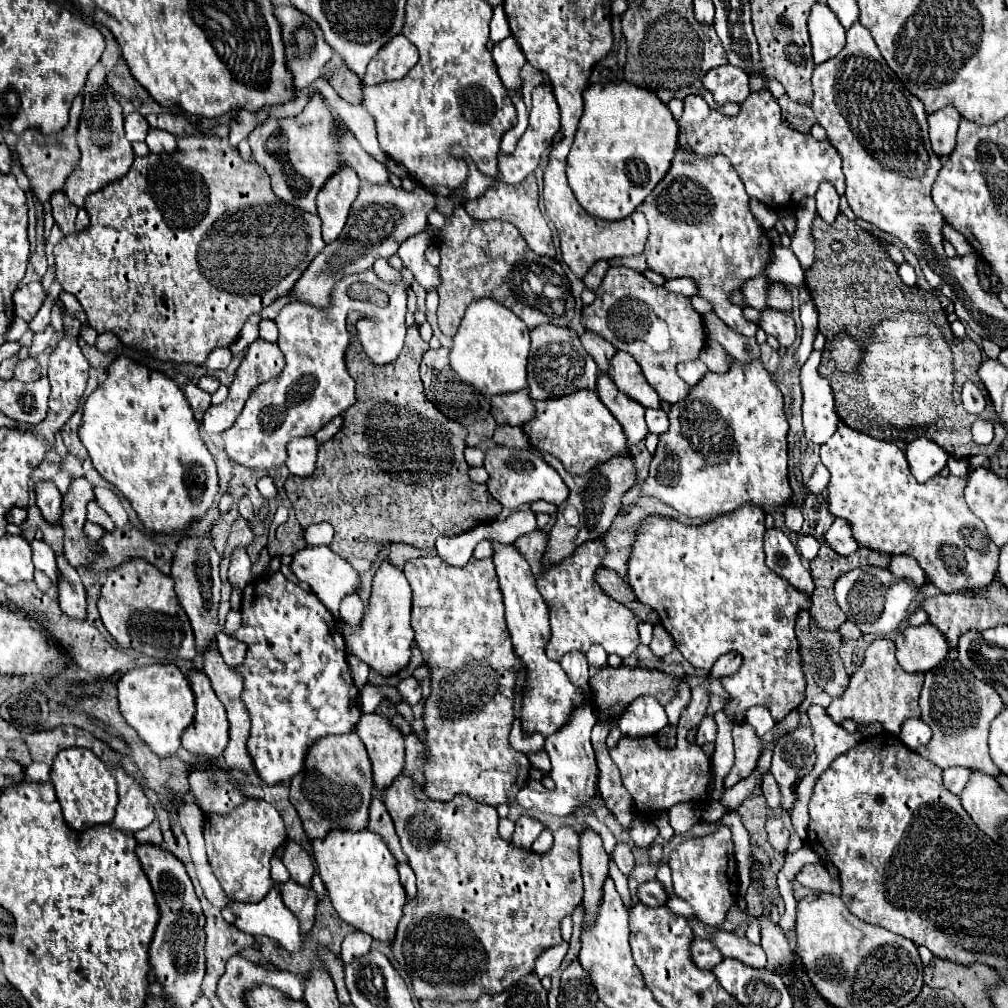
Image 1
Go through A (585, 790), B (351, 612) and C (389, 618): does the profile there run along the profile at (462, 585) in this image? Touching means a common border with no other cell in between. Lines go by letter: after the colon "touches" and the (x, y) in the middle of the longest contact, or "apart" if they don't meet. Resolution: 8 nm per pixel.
A: touches (520, 790)
B: apart
C: touches (411, 604)

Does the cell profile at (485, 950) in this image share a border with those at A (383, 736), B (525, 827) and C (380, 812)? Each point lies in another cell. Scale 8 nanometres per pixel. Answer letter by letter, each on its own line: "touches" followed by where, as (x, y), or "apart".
A: touches (390, 784)
B: touches (519, 847)
C: touches (394, 826)

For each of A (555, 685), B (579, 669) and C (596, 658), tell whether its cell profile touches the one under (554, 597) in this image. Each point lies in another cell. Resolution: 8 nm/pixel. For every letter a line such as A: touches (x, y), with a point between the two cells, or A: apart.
A: touches (543, 600)
B: touches (571, 651)
C: touches (597, 644)

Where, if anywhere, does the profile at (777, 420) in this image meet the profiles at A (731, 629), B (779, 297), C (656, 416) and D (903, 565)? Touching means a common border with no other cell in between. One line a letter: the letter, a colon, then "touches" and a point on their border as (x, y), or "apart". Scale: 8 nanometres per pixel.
A: touches (746, 504)
B: apart
C: touches (668, 426)
D: apart

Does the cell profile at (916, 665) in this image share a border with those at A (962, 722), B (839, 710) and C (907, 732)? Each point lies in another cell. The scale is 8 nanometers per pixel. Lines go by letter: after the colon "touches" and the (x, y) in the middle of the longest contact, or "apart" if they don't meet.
A: touches (937, 665)
B: touches (901, 665)
C: apart

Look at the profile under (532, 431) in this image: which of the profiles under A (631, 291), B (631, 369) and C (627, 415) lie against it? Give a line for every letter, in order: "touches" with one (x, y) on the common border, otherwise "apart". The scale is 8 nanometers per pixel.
A: apart
B: apart
C: touches (613, 416)

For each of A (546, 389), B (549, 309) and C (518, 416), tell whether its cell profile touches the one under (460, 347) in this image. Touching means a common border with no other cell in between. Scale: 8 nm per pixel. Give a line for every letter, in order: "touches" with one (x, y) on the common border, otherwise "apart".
A: touches (527, 359)
B: touches (497, 302)
C: touches (507, 392)

